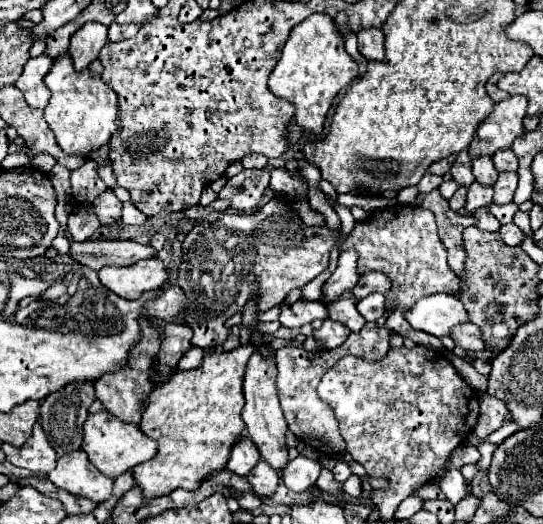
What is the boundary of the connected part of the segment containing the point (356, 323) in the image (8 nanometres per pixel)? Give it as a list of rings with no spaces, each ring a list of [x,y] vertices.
[[[344,292],[340,300],[336,300],[336,302],[332,302],[332,304],[328,306],[330,320],[342,322],[342,324],[344,324],[344,326],[348,326],[352,332],[362,330],[362,326],[366,324],[366,320],[358,314],[356,304],[358,304],[358,300],[354,298],[354,294]]]

